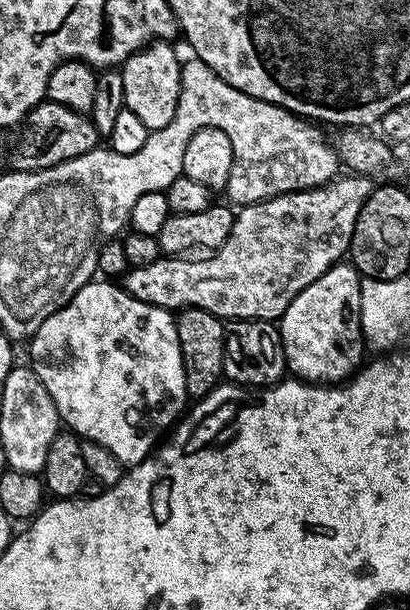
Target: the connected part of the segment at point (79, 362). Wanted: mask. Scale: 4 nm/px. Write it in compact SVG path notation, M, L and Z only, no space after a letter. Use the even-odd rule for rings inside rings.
M92 280L84 288L80 288L80 292L76 292L76 296L72 296L64 308L52 312L52 316L48 316L48 320L44 320L40 324L34 337L29 339L28 346L30 346L29 365L44 384L44 388L48 388L48 396L52 396L52 404L56 404L61 425L67 431L77 434L79 439L95 442L108 448L108 452L112 452L112 456L116 456L116 460L120 460L123 467L136 466L139 462L150 457L163 435L179 421L180 415L187 409L184 364L180 356L180 340L178 339L178 324L175 315L159 306L144 304L144 300L136 300L127 290L123 290L121 285L115 284L113 281Z

